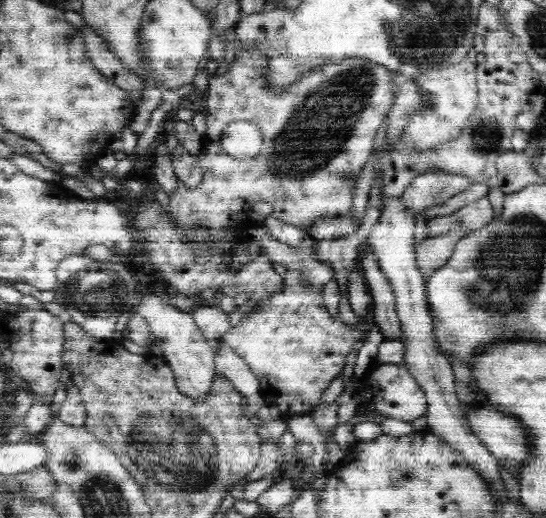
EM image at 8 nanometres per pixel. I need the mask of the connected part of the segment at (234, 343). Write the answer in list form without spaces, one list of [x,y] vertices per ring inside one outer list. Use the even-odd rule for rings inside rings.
[[[254,223],[250,227],[249,240],[251,244],[261,246],[263,252],[271,257],[284,269],[283,277],[286,277],[286,288],[279,293],[274,293],[269,300],[251,313],[251,317],[243,319],[235,327],[222,335],[222,341],[226,343],[249,367],[260,381],[260,393],[266,405],[273,405],[281,412],[283,419],[287,420],[297,415],[307,415],[313,412],[313,407],[320,403],[323,392],[335,377],[345,367],[350,367],[354,355],[355,345],[363,340],[366,332],[361,331],[362,324],[355,327],[343,323],[340,319],[333,319],[323,304],[323,285],[327,285],[334,277],[334,269],[316,258],[316,246],[319,240],[307,235],[299,249],[287,247],[279,241],[273,240],[266,230],[265,223]]]

